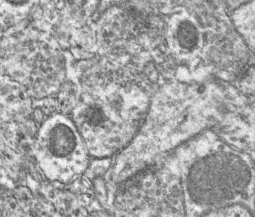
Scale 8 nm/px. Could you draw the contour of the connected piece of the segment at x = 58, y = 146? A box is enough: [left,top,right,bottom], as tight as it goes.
[33,111,91,184]

